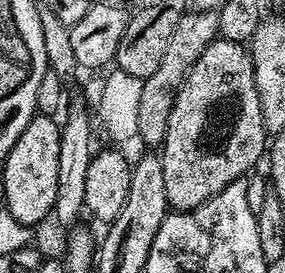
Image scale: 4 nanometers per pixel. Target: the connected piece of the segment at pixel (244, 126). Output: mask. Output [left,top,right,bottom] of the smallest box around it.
[160,37,269,211]

